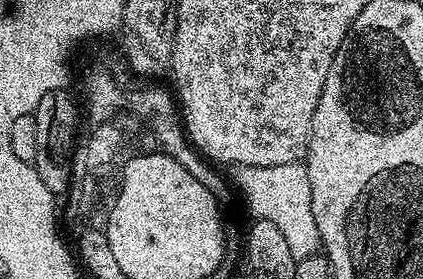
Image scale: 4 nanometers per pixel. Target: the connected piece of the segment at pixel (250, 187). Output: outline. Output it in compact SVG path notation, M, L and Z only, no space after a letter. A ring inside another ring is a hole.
M302 162L268 167L239 167L235 179L243 190L243 199L255 219L273 221L289 244L292 259L298 261L320 250L317 221L313 221L313 201L309 173Z

